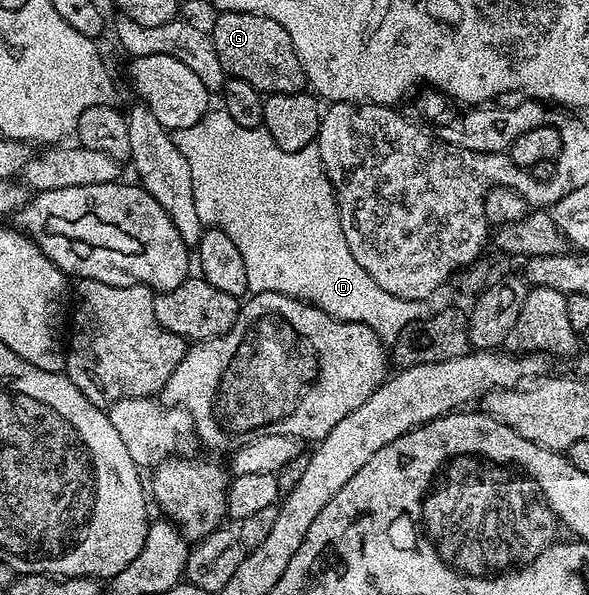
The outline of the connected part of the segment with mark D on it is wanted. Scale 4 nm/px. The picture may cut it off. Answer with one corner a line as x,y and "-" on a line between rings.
223,110
207,112
196,126
177,129
173,138
192,173
192,198
196,198
200,222
206,228
224,230
240,249
251,293
279,292
294,300
314,304
332,318
368,326
368,330
376,333
383,342
393,342
410,324
426,319
427,301
405,300
388,294
388,290
376,286
364,266
352,258
352,250
348,250
340,226
334,188
320,162
317,143
295,152
280,150
266,128
245,129

